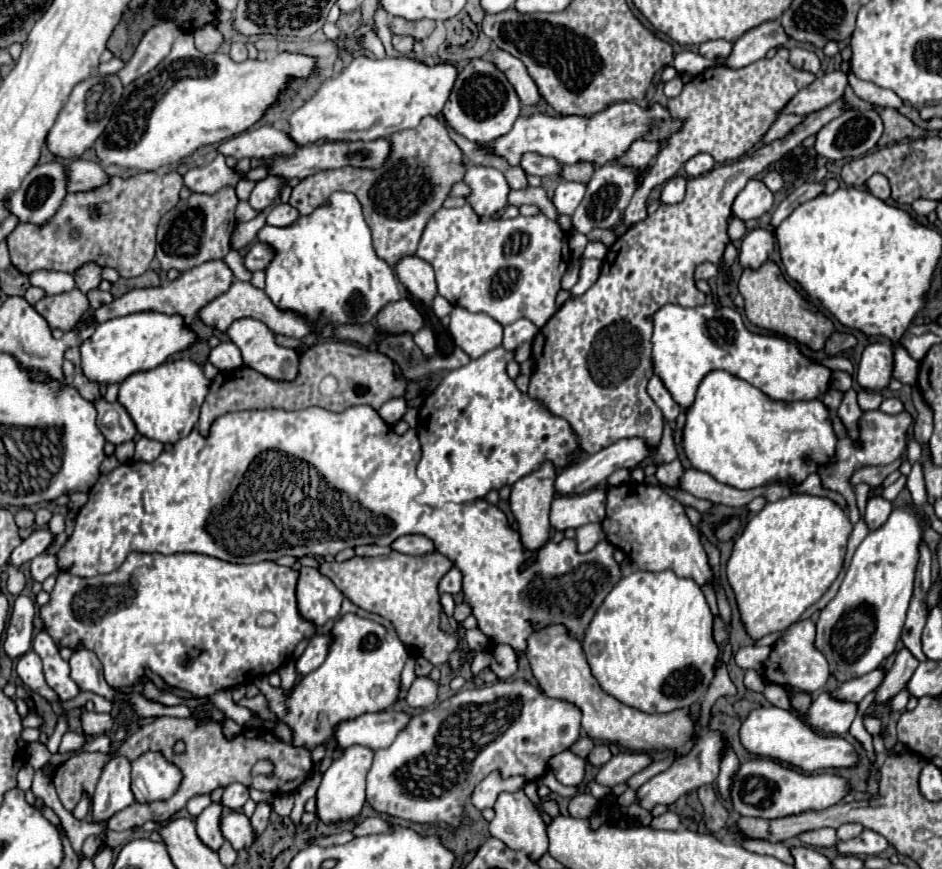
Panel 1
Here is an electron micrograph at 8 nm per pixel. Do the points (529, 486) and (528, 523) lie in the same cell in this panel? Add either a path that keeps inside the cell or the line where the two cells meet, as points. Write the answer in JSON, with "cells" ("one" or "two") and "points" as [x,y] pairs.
{"cells":"one","points":[[530,505]]}

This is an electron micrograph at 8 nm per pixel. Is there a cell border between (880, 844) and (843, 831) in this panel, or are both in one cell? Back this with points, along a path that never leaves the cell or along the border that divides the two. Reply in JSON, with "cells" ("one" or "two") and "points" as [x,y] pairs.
{"cells":"two","points":[[838,841],[847,841],[851,840],[851,838],[856,838],[857,836],[859,836],[859,834],[861,834],[861,832],[863,832],[864,829]]}

